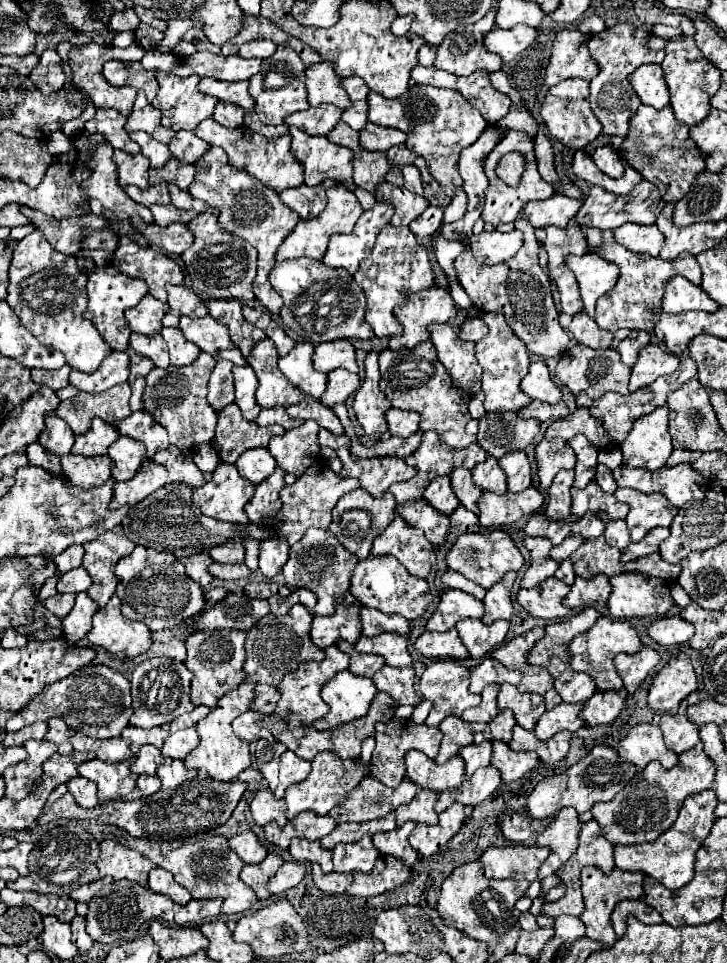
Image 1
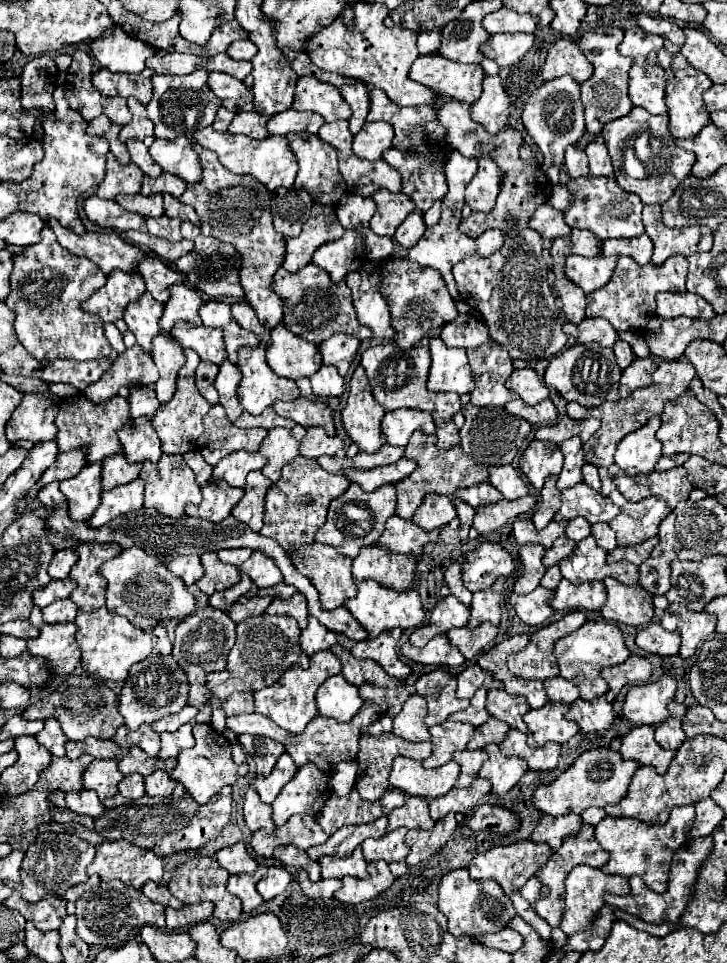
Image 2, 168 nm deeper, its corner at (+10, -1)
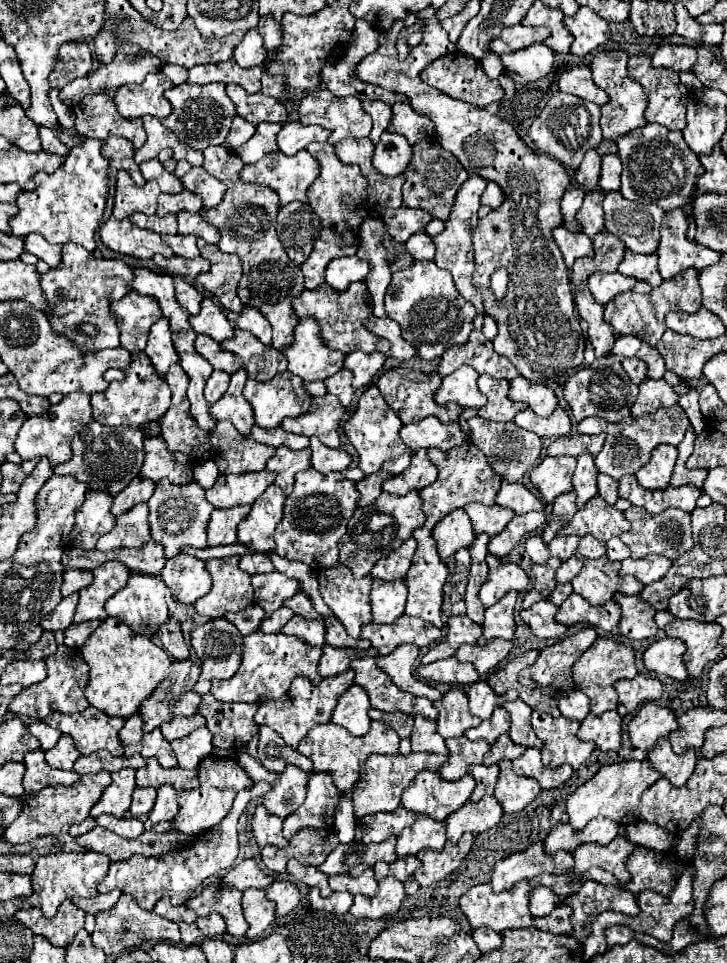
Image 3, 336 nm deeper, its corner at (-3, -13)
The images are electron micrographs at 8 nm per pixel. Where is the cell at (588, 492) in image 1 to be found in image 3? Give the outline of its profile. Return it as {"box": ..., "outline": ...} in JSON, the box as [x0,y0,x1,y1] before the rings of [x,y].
{"box":[557,496,629,542],"outline":[[[595,496],[591,498],[585,508],[577,510],[573,520],[565,524],[557,534],[559,536],[587,536],[593,534],[597,540],[607,542],[613,536],[619,536],[629,530],[629,520],[621,510],[615,506],[609,506],[603,498]]]}

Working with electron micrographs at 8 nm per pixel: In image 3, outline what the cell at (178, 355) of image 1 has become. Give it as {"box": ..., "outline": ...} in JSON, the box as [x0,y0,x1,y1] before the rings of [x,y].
{"box":[161,364,207,452],"outline":[[[171,364],[165,380],[173,392],[171,408],[161,418],[161,436],[167,442],[171,452],[189,452],[191,448],[205,442],[207,432],[197,428],[197,424],[189,416],[189,400],[187,400],[187,374],[179,364]]]}

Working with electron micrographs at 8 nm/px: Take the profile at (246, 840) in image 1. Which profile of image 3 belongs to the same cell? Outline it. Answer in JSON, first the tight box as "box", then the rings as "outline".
{"box":[223,858,273,890],"outline":[[[251,858],[251,860],[245,860],[237,866],[233,866],[225,876],[223,880],[231,886],[235,886],[237,890],[247,890],[247,888],[261,888],[265,890],[273,880],[269,874],[261,872],[261,868],[257,866],[257,862]]]}

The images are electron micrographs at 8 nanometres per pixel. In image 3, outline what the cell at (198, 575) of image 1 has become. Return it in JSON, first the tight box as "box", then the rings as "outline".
{"box":[161,554,211,604],"outline":[[[187,554],[167,560],[161,578],[171,588],[173,596],[185,604],[195,604],[211,590],[211,574],[207,572],[205,562]]]}

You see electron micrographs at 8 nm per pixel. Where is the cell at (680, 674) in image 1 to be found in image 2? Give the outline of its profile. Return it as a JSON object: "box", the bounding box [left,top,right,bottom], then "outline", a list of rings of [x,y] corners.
{"box":[622,676,676,726],"outline":[[[662,676],[654,684],[632,686],[626,694],[622,712],[632,726],[658,726],[668,718],[668,702],[674,698],[676,680],[672,676]]]}

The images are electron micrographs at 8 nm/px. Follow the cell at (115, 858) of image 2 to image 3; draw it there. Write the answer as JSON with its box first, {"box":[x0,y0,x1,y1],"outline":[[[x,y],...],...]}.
{"box":[97,790,251,910],"outline":[[[241,790],[237,794],[229,814],[215,828],[209,828],[203,836],[199,836],[197,846],[193,846],[189,850],[169,854],[169,858],[163,858],[163,856],[153,856],[153,858],[131,856],[131,858],[121,860],[121,862],[111,862],[109,872],[99,882],[97,890],[109,892],[113,888],[119,888],[123,894],[133,896],[143,910],[153,910],[157,900],[161,900],[161,896],[165,896],[165,894],[169,894],[173,906],[187,902],[191,898],[191,894],[197,890],[197,886],[207,876],[213,876],[219,870],[229,868],[233,864],[233,860],[237,858],[237,848],[239,848],[239,844],[237,844],[237,820],[239,820],[239,816],[245,810],[249,800],[251,800],[249,790]]]}

